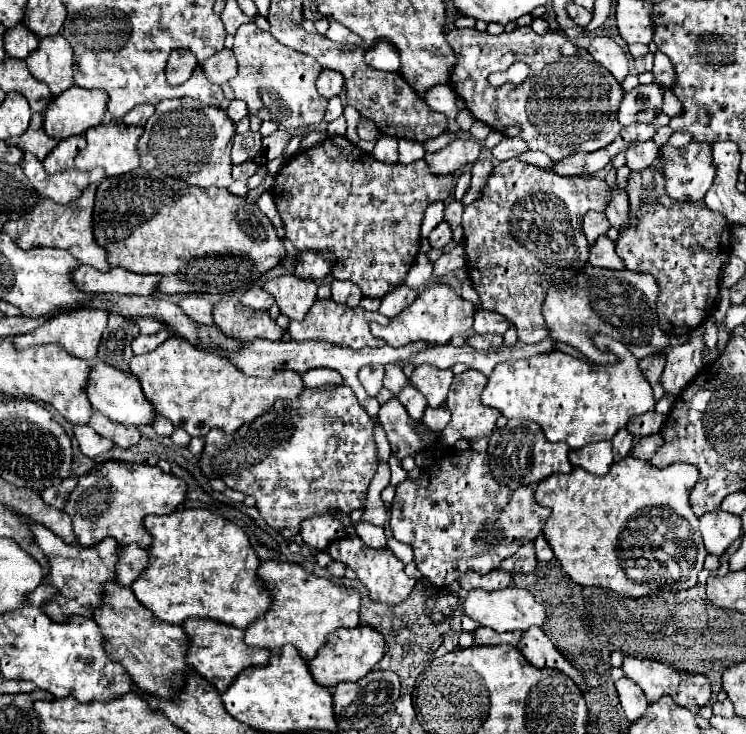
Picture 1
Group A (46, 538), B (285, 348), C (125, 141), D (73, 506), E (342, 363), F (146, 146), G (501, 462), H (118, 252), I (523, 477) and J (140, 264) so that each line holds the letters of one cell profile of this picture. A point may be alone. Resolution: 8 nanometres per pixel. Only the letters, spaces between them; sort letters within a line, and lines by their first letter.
A
B E
C
D
F
G I
H J

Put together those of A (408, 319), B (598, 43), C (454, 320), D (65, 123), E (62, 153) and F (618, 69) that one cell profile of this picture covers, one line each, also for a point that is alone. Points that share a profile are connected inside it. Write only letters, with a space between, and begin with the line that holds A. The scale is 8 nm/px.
A C
B F
D
E

